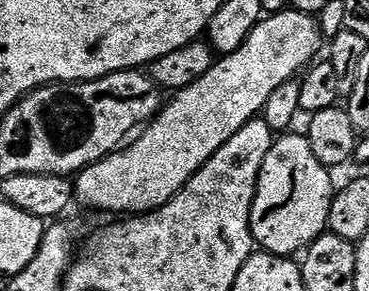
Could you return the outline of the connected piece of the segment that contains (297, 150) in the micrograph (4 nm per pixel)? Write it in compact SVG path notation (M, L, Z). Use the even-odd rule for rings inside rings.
M280 135L269 150L269 154L265 154L265 166L259 176L255 201L251 207L251 233L256 245L262 251L288 258L294 257L296 255L294 252L302 253L309 249L316 239L328 231L329 206L333 195L332 173L317 160L317 154L313 154L313 146L307 141L306 135L291 135Z

